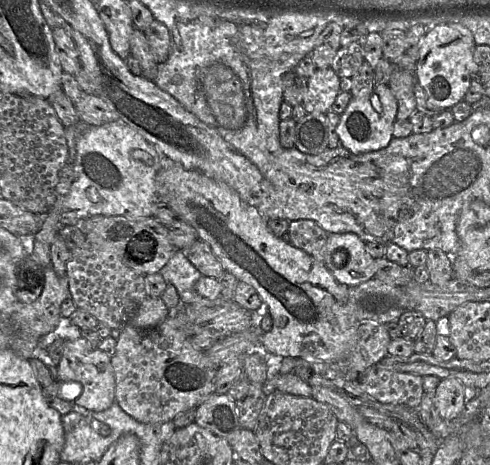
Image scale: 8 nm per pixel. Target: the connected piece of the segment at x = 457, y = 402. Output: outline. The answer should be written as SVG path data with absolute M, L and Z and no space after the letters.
M456 378L441 379L432 397L439 415L446 421L456 421L462 414L466 401L464 385Z

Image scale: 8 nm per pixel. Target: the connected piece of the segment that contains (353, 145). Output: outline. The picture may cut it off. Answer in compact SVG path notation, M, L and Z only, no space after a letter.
M375 84L366 94L352 97L339 115L335 128L340 146L352 154L381 150L393 139L393 125L397 115L397 100L388 84Z

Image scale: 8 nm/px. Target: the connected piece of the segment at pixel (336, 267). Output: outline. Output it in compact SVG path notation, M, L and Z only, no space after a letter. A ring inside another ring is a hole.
M328 234L324 263L339 283L354 287L370 280L376 273L375 260L357 234Z

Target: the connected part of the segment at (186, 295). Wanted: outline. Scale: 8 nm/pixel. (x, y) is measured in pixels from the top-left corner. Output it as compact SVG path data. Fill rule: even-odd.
M177 249L160 273L168 283L175 286L180 304L191 304L203 298L195 290L195 284L202 274L188 260L183 251Z

